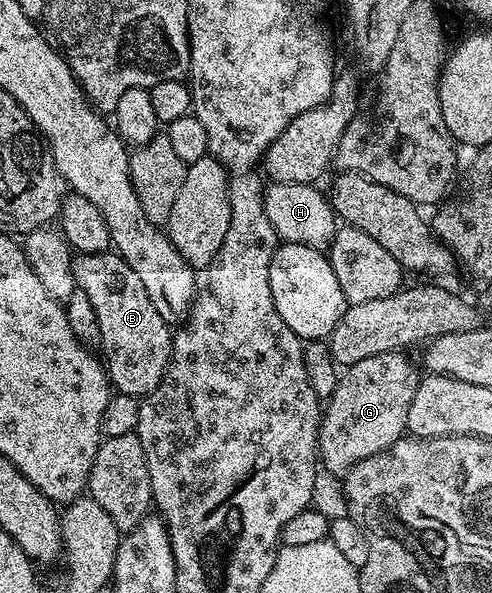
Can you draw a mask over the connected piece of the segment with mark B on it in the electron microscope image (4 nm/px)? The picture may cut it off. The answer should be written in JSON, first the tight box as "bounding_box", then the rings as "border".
{"bounding_box":[72,254,171,398],"border":[[[77,254],[72,261],[72,272],[77,288],[84,290],[86,296],[90,297],[94,314],[98,317],[100,347],[104,351],[102,359],[113,388],[122,395],[144,398],[158,387],[165,369],[171,363],[171,326],[150,301],[138,273],[120,255]]]}

